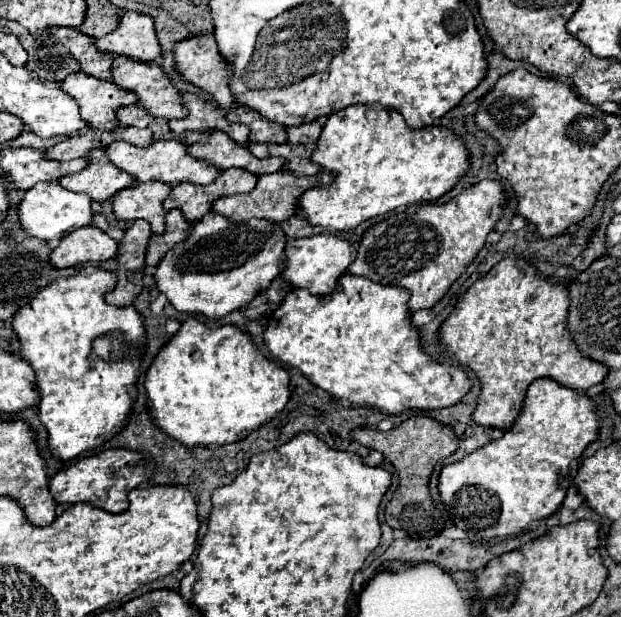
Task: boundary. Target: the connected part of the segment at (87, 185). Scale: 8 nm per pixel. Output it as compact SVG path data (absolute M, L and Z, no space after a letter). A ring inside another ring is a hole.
M92 150L86 154L86 168L68 174L60 178L60 186L72 190L72 192L86 192L94 202L104 202L112 198L118 190L128 188L132 182L126 172L120 172L118 168L112 168L108 160L104 160L104 150Z

